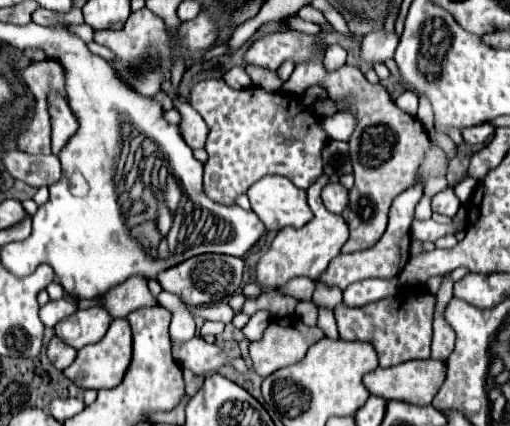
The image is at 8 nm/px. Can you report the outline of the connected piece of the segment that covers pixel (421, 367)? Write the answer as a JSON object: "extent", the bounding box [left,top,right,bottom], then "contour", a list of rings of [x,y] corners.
{"extent":[363,359,445,405],"contour":[[[425,359],[425,361],[405,361],[389,369],[379,367],[377,371],[371,371],[363,377],[363,385],[371,395],[383,397],[387,401],[397,399],[411,405],[429,405],[435,393],[439,391],[439,387],[443,385],[443,379],[445,379],[445,363],[435,359]]]}

